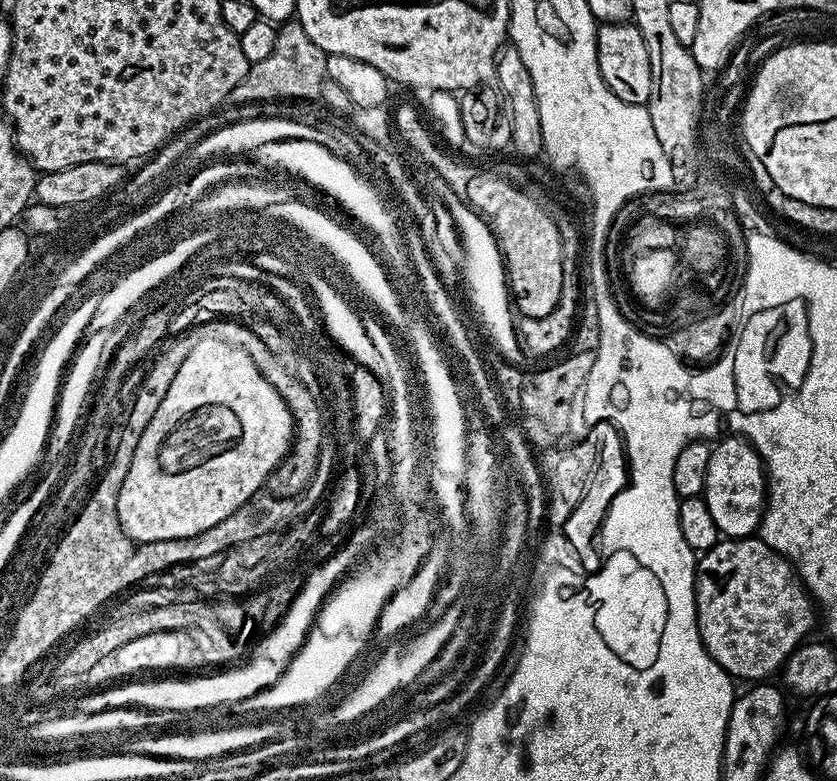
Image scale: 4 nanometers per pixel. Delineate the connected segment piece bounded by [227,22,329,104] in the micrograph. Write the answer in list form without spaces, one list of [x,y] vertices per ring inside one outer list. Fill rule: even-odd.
[[[284,22],[276,29],[274,50],[262,62],[248,65],[246,78],[230,90],[227,98],[229,104],[242,102],[266,102],[267,100],[316,100],[323,93],[328,80],[326,62],[328,53],[306,34],[299,22]]]

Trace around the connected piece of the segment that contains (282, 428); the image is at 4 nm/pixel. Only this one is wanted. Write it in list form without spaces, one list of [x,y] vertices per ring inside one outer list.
[[[200,340],[190,354],[186,354],[186,362],[182,362],[182,370],[178,370],[174,382],[170,382],[170,390],[166,390],[166,398],[162,398],[162,406],[158,406],[154,418],[150,418],[150,426],[142,430],[142,438],[138,438],[138,446],[134,450],[134,462],[130,462],[130,470],[126,474],[126,482],[122,482],[122,490],[118,494],[118,522],[126,535],[137,544],[149,544],[159,540],[185,540],[202,530],[210,530],[214,522],[222,522],[238,506],[242,506],[256,493],[265,487],[265,480],[289,453],[294,439],[294,425],[292,412],[288,408],[288,401],[284,400],[266,378],[250,362],[246,350],[238,350],[238,346],[230,346],[230,342]]]

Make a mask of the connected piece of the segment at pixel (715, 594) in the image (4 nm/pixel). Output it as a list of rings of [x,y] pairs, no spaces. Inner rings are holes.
[[[755,535],[741,536],[739,538],[722,538],[718,543],[706,553],[703,553],[696,562],[696,610],[697,610],[697,630],[700,632],[701,642],[704,643],[705,650],[712,656],[714,662],[729,673],[729,675],[740,680],[752,680],[748,682],[764,682],[774,677],[784,667],[784,663],[790,658],[791,654],[797,647],[805,643],[809,639],[808,631],[815,624],[818,624],[818,608],[804,583],[800,581],[796,575],[796,569],[787,558],[780,556],[770,546],[766,546],[766,542],[757,538]]]

